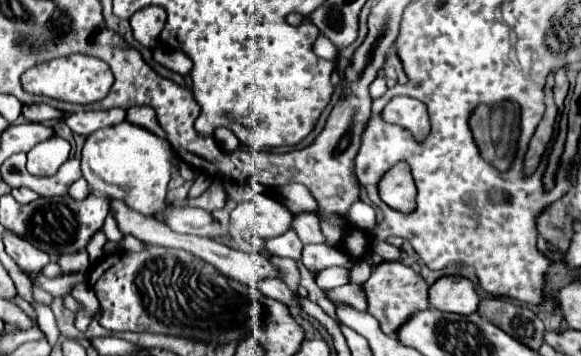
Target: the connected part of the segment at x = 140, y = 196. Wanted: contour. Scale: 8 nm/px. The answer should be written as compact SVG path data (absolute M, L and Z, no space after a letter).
M123 121L115 127L97 129L85 139L83 153L81 153L81 171L87 179L91 191L99 195L107 195L109 199L123 201L129 209L155 215L165 207L167 183L171 179L171 159L173 149L163 137Z

